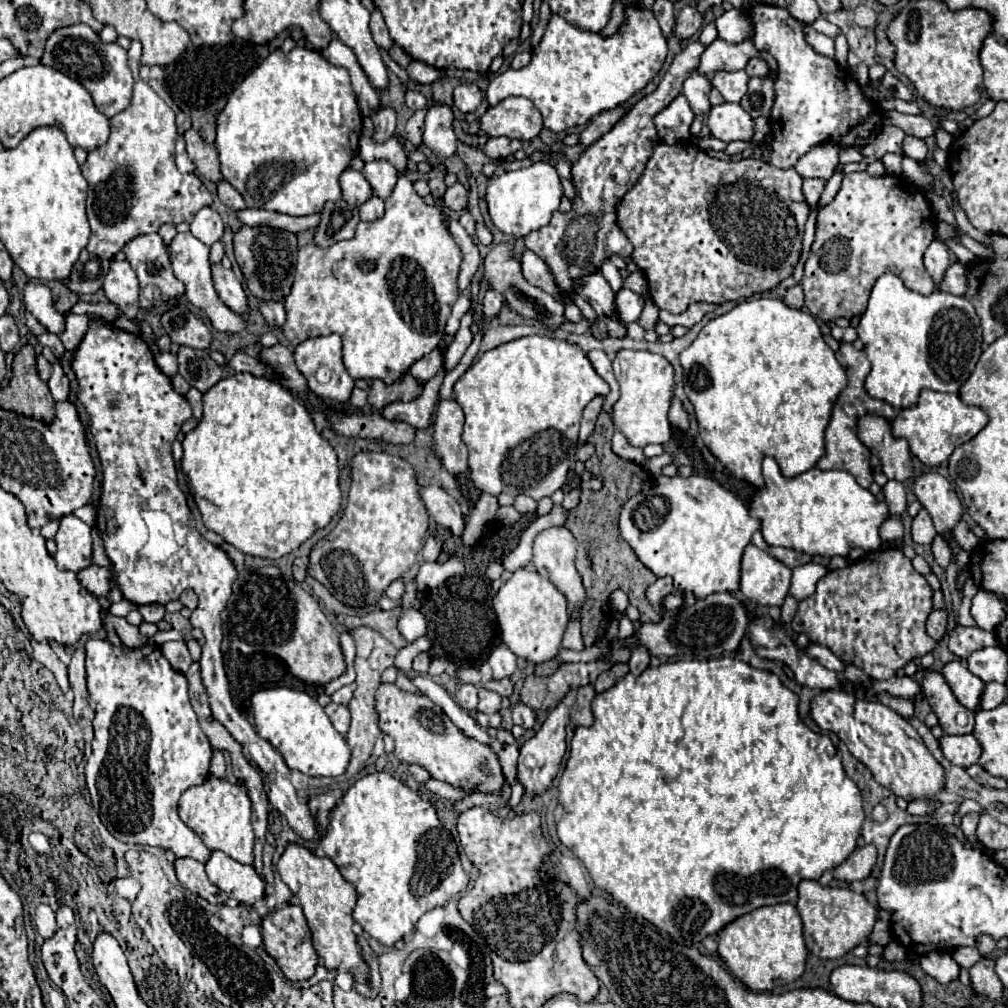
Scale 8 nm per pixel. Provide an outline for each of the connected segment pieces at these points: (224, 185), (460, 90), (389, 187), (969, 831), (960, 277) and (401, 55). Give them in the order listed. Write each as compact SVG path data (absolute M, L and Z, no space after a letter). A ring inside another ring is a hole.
M220 182L220 184L218 184L218 198L220 198L226 206L230 206L232 210L244 210L244 208L246 208L244 198L242 198L228 182Z
M462 82L454 88L454 104L460 112L474 112L480 104L482 104L482 90L476 86L476 84L468 84L468 82Z
M374 160L374 162L366 162L362 168L364 178L368 180L368 184L374 190L374 196L386 200L386 196L390 196L390 192L394 190L394 184L398 182L398 170L386 162L386 160Z
M966 814L964 818L962 818L962 824L960 824L960 828L962 828L962 832L968 836L968 840L972 840L974 842L974 830L976 830L976 826L978 826L978 814Z
M956 262L946 270L946 276L940 284L942 292L950 292L956 296L962 296L966 292L966 266Z
M394 44L394 46L392 46L388 52L390 52L392 60L394 60L398 66L402 66L402 68L406 68L406 66L410 64L410 60L412 60L412 58L410 58L410 56L408 56L408 54L406 54L406 52L400 48L400 46L396 46L396 44Z

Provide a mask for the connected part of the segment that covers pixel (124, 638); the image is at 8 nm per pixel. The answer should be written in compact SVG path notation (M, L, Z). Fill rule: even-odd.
M105 613L104 626L114 627L122 643L130 649L141 648L148 642L147 638L140 634L138 627L128 624L125 618Z

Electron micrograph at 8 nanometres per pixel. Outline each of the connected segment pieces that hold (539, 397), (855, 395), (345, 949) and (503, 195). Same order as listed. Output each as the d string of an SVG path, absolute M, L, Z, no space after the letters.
M526 336L488 350L454 384L456 402L462 406L466 422L462 440L468 446L468 468L474 486L488 494L526 494L534 500L552 496L566 482L568 470L576 462L578 426L586 404L594 396L608 396L608 384L596 374L588 356L566 340L546 336Z
M842 342L842 344L840 344L840 350L836 352L836 358L838 358L838 362L844 366L844 370L846 370L848 384L846 384L846 388L840 392L838 400L834 402L832 418L830 418L828 428L826 428L826 452L824 452L824 456L818 460L816 466L822 468L822 470L846 470L846 472L850 472L850 474L858 480L858 484L860 484L862 488L868 488L868 486L874 482L874 480L872 480L872 468L870 468L870 450L868 450L868 448L858 440L858 436L856 436L856 420L858 420L858 416L862 416L864 412L870 412L868 404L878 404L876 410L874 410L876 414L882 412L882 406L880 406L880 404L884 404L884 418L886 418L886 420L892 420L894 410L892 410L890 404L882 402L882 400L874 400L874 398L870 398L870 396L866 394L866 390L864 390L864 378L866 378L866 374L868 374L870 362L868 362L864 350L856 350L852 344Z
M290 844L278 860L278 874L282 882L298 896L308 926L312 930L312 942L328 970L342 970L354 976L356 982L370 982L370 968L360 954L360 946L352 932L352 910L358 900L358 892L338 872L336 864L328 856L316 856L314 852Z
M534 162L528 168L504 172L500 176L490 176L486 186L486 204L494 226L500 232L516 238L546 226L550 222L552 212L558 210L560 198L562 198L560 178L554 166L546 162Z

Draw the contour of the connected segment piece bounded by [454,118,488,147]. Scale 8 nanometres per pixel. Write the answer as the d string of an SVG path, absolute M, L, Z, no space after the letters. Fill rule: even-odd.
M454 118L454 132L456 132L458 140L471 146L482 147L486 144L486 140L488 140L488 136L469 135L465 133L462 128L460 128L460 120L458 120L458 118Z

